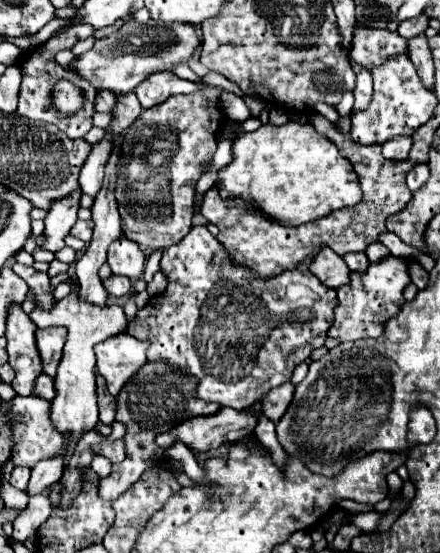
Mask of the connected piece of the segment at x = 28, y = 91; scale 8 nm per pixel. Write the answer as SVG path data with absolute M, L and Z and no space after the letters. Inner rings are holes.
M74 23L74 25L68 25L64 31L52 35L44 45L36 47L32 53L28 53L22 61L20 61L20 71L22 71L22 85L20 85L20 101L18 101L18 115L22 117L28 117L28 119L36 119L36 121L46 121L46 123L52 123L56 125L58 129L62 129L68 137L72 139L78 139L78 137L84 137L90 129L92 129L92 115L94 115L94 99L96 99L96 89L94 85L90 85L90 81L84 81L84 77L80 77L78 73L74 71L68 71L64 69L62 65L56 63L54 55L62 49L72 49L80 39L86 39L86 37L92 37L94 35L94 27L92 25L82 25L82 23ZM62 77L68 77L68 79L74 79L76 83L80 83L84 89L86 89L86 107L82 109L82 113L78 113L78 125L68 125L72 123L74 119L70 117L64 117L60 113L54 113L54 109L50 107L50 91L54 87L54 83Z

